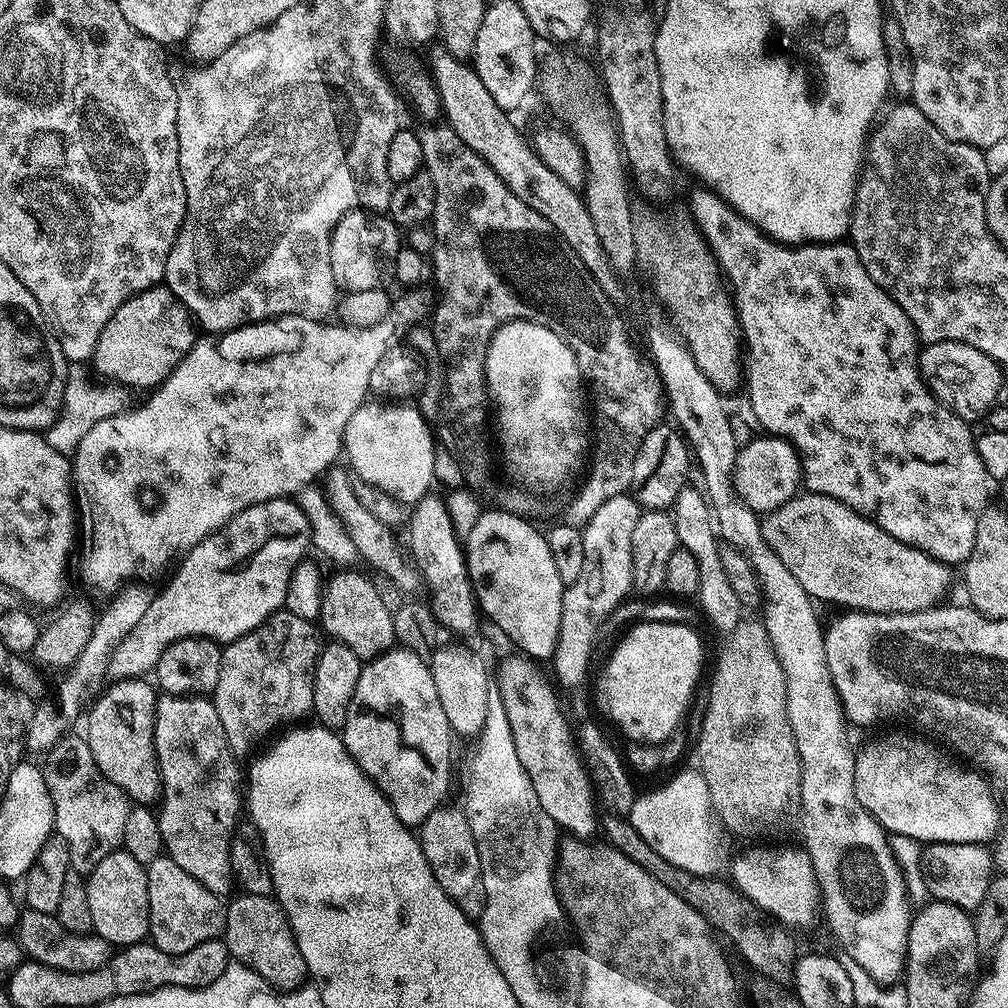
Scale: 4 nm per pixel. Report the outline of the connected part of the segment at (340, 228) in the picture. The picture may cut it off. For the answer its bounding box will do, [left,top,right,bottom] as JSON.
[330,210,402,293]

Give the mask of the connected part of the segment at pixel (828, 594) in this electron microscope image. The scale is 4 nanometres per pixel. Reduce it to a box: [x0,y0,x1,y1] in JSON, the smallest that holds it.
[760,491,937,612]

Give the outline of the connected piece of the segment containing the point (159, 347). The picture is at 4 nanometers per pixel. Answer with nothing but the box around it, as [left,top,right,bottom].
[91,286,198,390]

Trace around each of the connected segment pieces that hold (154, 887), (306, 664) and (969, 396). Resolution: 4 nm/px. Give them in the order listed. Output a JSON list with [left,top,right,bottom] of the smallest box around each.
[[146,854,226,954],[210,610,322,758],[920,340,1006,422]]

